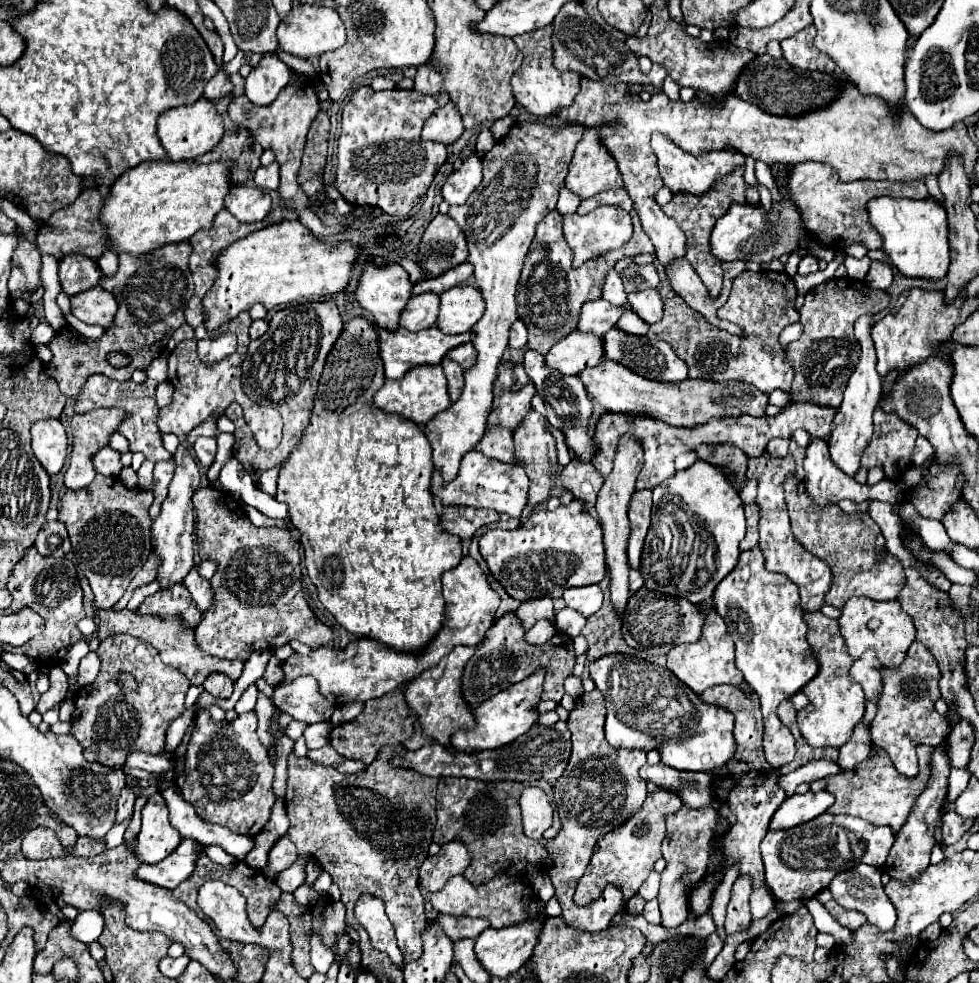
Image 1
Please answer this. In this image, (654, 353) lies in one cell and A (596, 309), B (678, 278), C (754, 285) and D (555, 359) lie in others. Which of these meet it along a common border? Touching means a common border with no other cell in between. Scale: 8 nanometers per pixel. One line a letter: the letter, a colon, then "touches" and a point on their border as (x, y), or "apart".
A: touches (608, 329)
B: apart
C: touches (672, 350)
D: touches (603, 346)

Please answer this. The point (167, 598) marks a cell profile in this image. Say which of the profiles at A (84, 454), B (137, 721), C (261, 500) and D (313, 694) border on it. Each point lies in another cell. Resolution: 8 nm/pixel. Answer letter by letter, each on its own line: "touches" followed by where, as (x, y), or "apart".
A: apart
B: apart
C: apart
D: apart

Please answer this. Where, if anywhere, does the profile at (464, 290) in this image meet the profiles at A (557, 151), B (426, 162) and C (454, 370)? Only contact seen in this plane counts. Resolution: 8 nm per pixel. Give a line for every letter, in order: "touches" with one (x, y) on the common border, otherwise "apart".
A: touches (484, 304)
B: apart
C: apart

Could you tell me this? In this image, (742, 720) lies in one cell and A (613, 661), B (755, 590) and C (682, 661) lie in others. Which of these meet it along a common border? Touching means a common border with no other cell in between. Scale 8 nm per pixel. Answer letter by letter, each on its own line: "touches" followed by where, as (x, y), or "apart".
A: touches (733, 729)
B: touches (759, 702)
C: touches (719, 684)

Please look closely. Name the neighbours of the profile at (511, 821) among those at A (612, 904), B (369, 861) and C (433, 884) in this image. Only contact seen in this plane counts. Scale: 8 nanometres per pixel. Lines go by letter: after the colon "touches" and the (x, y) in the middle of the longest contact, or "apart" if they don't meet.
A: touches (547, 853)
B: touches (434, 809)
C: touches (464, 846)

